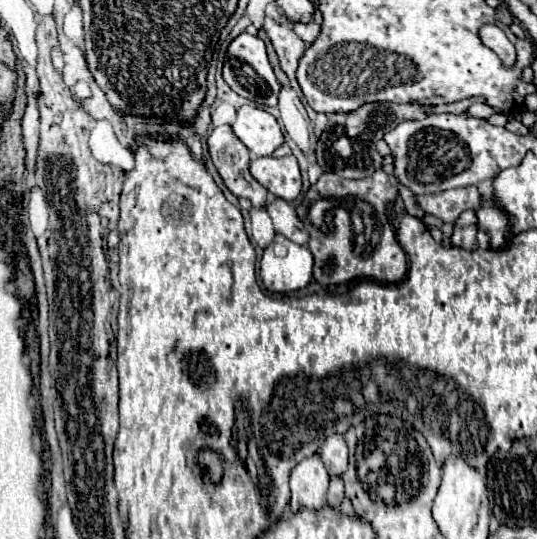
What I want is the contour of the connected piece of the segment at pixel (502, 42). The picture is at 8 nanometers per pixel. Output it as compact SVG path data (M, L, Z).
M486 24L480 28L480 38L482 42L492 48L492 50L498 50L498 52L504 52L500 54L502 62L506 66L512 66L516 62L516 54L514 54L514 46L510 44L510 40L506 38L506 34L498 28L498 26L492 26L492 24Z

